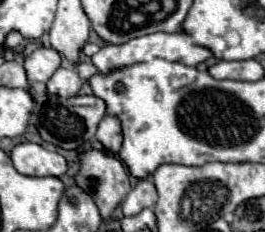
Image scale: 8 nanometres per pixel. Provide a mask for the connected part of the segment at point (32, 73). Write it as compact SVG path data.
M39 47L25 57L25 73L29 81L49 81L51 75L59 69L61 57L53 47Z

